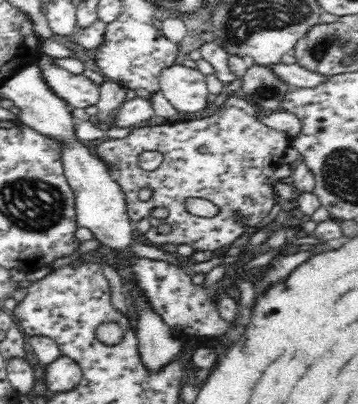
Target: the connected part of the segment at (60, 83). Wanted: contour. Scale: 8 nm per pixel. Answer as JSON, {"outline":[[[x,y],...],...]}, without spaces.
{"outline":[[[37,25],[34,30],[37,36],[40,38],[40,58],[36,63],[38,69],[40,69],[40,79],[48,85],[49,89],[56,95],[58,98],[64,100],[66,105],[76,108],[92,108],[96,107],[96,104],[99,101],[99,88],[92,84],[88,78],[85,78],[83,74],[76,76],[76,74],[71,74],[68,70],[64,70],[56,64],[55,59],[52,59],[52,56],[43,52],[44,41],[48,38],[52,38],[52,31],[47,25]]]}

